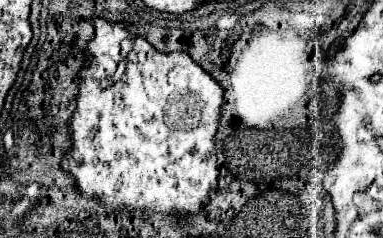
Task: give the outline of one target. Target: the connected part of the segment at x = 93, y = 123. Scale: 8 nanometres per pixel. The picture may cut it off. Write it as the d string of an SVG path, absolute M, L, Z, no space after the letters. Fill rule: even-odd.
M93 18L95 24L95 38L87 46L87 54L93 58L89 60L89 68L81 70L81 84L79 84L79 94L77 94L77 110L71 118L71 132L73 132L73 150L63 158L61 166L65 172L71 172L75 176L75 182L79 190L87 196L99 196L105 208L111 210L131 210L131 214L147 210L147 214L153 212L171 212L177 214L177 218L185 214L195 214L201 210L201 206L209 200L209 190L217 186L217 156L215 156L215 134L219 130L219 116L221 116L221 106L223 106L223 88L197 64L187 56L185 52L159 52L155 50L145 38L131 36L123 24L111 24L103 18ZM129 40L131 48L129 52L123 50L123 42Z

